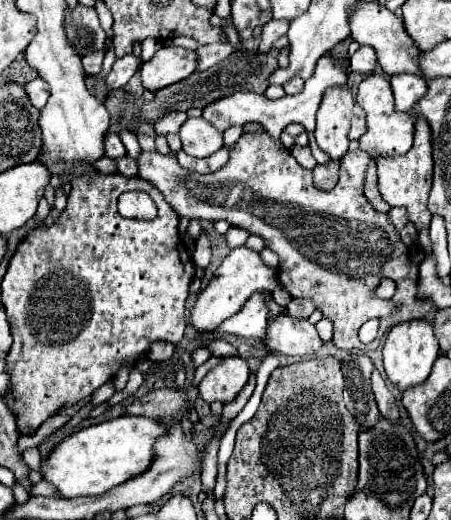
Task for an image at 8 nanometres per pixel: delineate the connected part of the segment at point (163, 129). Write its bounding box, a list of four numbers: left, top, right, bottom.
[154,111,186,135]

